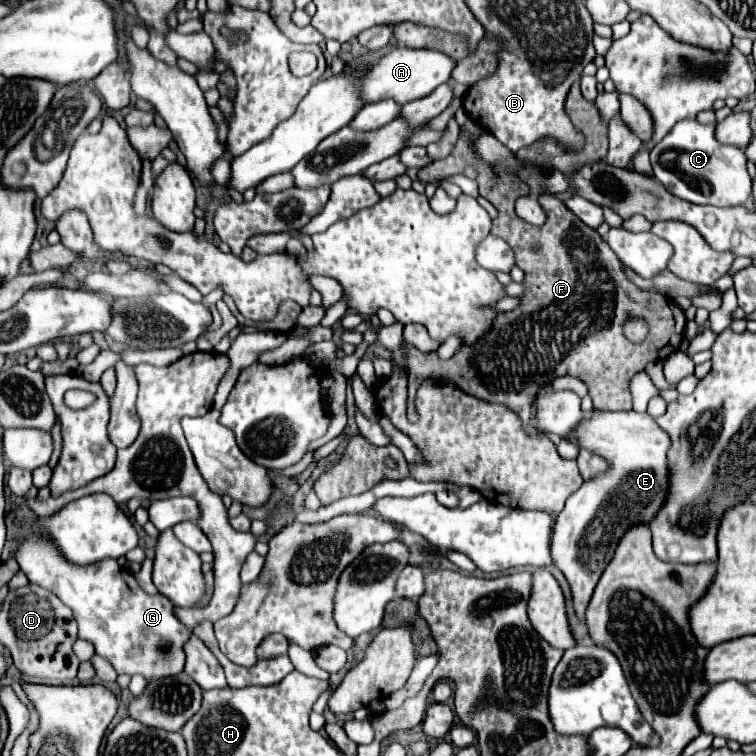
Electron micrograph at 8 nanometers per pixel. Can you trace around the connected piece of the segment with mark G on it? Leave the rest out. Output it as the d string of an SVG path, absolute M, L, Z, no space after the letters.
M29 527L25 529L25 539L17 551L17 563L21 571L27 575L29 583L35 583L55 593L73 611L73 617L79 625L79 639L91 641L95 647L95 653L107 659L119 675L123 673L143 675L147 681L153 681L153 679L171 677L183 671L183 665L185 665L183 645L189 641L191 631L177 619L173 603L167 597L163 597L161 593L157 595L145 593L135 581L135 577L125 573L115 559L105 559L87 567L75 567L67 563L43 535L39 535L37 531Z

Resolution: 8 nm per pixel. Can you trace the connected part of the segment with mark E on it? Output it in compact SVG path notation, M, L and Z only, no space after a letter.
M593 409L567 439L577 439L579 447L585 447L607 461L603 473L585 481L567 499L565 509L557 515L551 545L553 563L567 577L575 611L583 619L591 593L627 529L633 525L649 525L655 519L655 513L665 505L665 495L669 495L671 485L667 461L671 439L647 413L597 409Z

